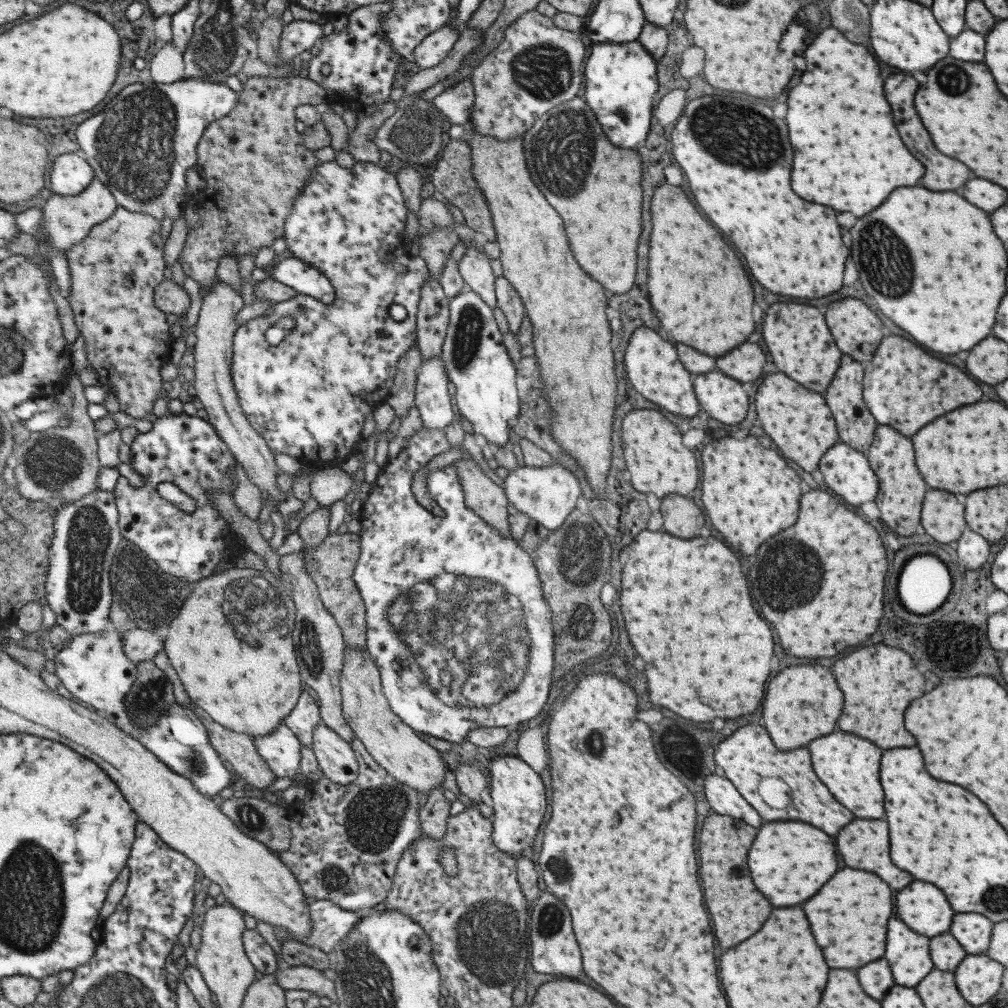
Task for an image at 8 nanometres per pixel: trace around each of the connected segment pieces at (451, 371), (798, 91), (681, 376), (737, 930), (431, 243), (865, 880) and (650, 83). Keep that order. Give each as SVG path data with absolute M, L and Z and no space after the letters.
M466 288L450 301L451 320L448 333L443 345L441 358L447 368L448 376L455 385L456 403L461 420L470 422L475 435L481 435L487 440L490 447L503 447L509 438L507 420L513 420L519 410L517 390L515 390L515 372L513 362L507 358L507 352L501 344L501 334L495 325L491 314L492 307L487 304L480 293L471 288Z
M835 28L821 30L807 46L803 58L805 72L799 84L787 94L785 114L793 148L791 190L803 200L831 206L837 212L851 212L859 218L877 208L893 188L915 186L923 176L923 166L905 150L895 132L889 104L883 98L883 80L879 78L875 58L863 46L845 40Z
M637 328L631 338L629 344L625 348L625 356L623 356L623 364L625 364L625 372L627 372L627 380L631 382L631 386L649 402L665 408L671 414L679 414L679 416L695 416L699 412L697 400L693 396L691 390L691 376L689 372L679 364L675 348L661 340L657 332L649 330L649 328Z
M709 814L699 832L699 878L703 888L703 902L713 920L713 934L721 948L737 946L741 940L755 934L771 912L771 904L753 888L745 864L747 850L755 838L755 828L729 816Z
M446 228L436 229L420 240L420 254L428 262L432 276L440 278L455 244L459 241L457 233Z
M842 868L803 906L811 934L829 968L857 968L883 956L885 924L893 914L891 890L877 876Z
M638 40L624 43L596 43L592 42L589 48L589 56L585 60L583 66L583 74L585 77L585 89L582 97L593 111L593 114L599 120L607 140L613 146L619 148L637 148L643 144L645 136L647 136L647 128L652 118L651 102L653 102L653 94L657 92L657 76L655 75L656 61L647 52L645 48L638 43Z

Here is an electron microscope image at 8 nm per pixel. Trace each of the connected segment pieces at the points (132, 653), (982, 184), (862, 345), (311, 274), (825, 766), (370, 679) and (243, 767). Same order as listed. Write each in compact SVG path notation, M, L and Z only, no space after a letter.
M134 629L124 634L124 651L135 663L153 660L161 650L165 648L165 642L157 633L144 629Z
M981 178L969 180L961 190L961 196L965 200L969 200L973 206L977 206L985 212L993 212L995 208L1005 204L1005 194L1007 194L1005 190L1001 190L999 186L987 182L987 180L981 180Z
M843 298L825 310L827 328L837 348L857 362L871 360L881 334L879 318L855 298Z
M295 256L275 264L271 276L299 293L312 296L325 304L331 304L336 299L336 288L329 277L319 268Z
M831 732L827 736L815 738L807 744L811 754L811 766L817 778L833 792L833 798L851 810L857 818L881 818L883 816L883 796L877 778L877 768L881 749L867 740L849 736L845 732Z
M355 647L346 648L347 653L347 662L345 663L343 674L340 678L341 688L344 695L344 716L348 719L349 724L352 725L353 730L356 732L357 738L361 740L362 744L367 747L369 753L372 754L373 758L381 764L381 766L385 767L385 770L389 772L390 775L393 775L395 779L401 781L402 783L408 784L410 787L418 790L422 793L427 793L428 796L435 790L435 788L441 788L440 784L445 780L445 772L447 772L447 767L445 767L445 762L443 762L443 758L441 758L441 752L438 751L432 744L429 744L424 738L422 738L419 733L411 728L393 709L392 705L388 701L388 697L384 693L384 685L382 680L381 669L377 666L376 660L369 654L367 649L356 649Z
M191 700L192 709L204 721L212 745L220 752L233 771L238 773L250 786L267 788L275 782L276 773L261 756L254 737L241 734L219 724L204 708Z

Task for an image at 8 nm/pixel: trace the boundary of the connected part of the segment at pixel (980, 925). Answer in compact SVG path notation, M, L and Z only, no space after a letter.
M955 914L949 932L966 954L984 954L989 946L993 924L977 914Z

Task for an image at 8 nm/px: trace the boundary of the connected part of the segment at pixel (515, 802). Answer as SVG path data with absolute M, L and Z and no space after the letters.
M502 751L488 761L491 788L488 803L492 808L492 841L496 848L509 856L517 858L525 848L531 846L537 828L541 826L547 802L543 796L543 782L537 773L516 754Z

